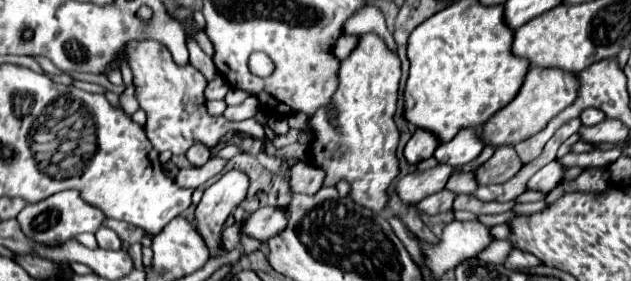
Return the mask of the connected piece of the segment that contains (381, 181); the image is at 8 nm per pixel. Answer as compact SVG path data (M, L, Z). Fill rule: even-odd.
M376 33L358 35L358 43L352 53L340 63L338 89L334 93L334 105L338 109L338 131L328 123L326 109L320 107L310 123L314 129L314 141L310 141L310 165L326 173L324 185L334 187L338 181L348 181L352 187L352 199L376 213L386 207L386 189L398 175L398 129L394 125L394 111L400 83L400 59L388 49L386 41Z

